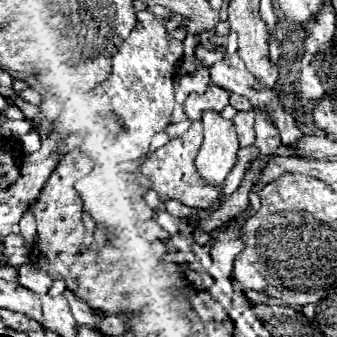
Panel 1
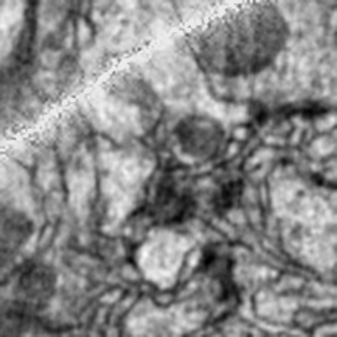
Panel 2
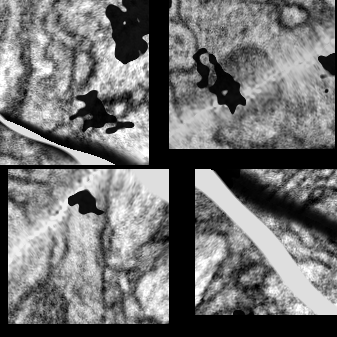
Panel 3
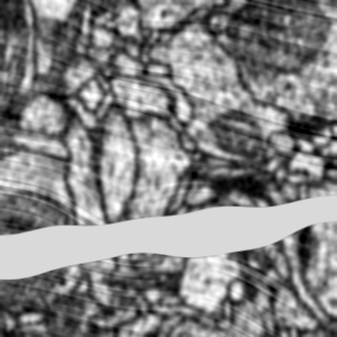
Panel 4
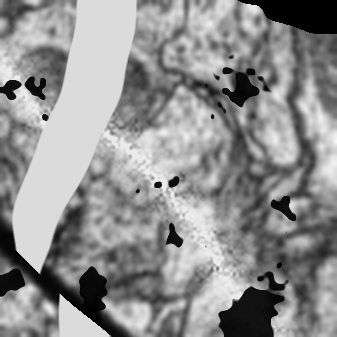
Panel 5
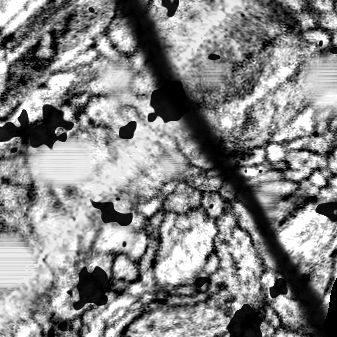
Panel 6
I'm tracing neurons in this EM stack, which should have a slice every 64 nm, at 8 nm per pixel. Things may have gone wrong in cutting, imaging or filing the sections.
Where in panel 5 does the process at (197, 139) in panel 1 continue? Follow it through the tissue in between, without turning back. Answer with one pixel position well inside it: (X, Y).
(185, 255)

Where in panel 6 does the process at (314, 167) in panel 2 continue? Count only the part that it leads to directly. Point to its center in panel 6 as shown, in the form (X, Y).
(283, 189)

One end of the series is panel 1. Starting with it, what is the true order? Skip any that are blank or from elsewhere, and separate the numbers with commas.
1, 6, 4, 2, 3, 5

